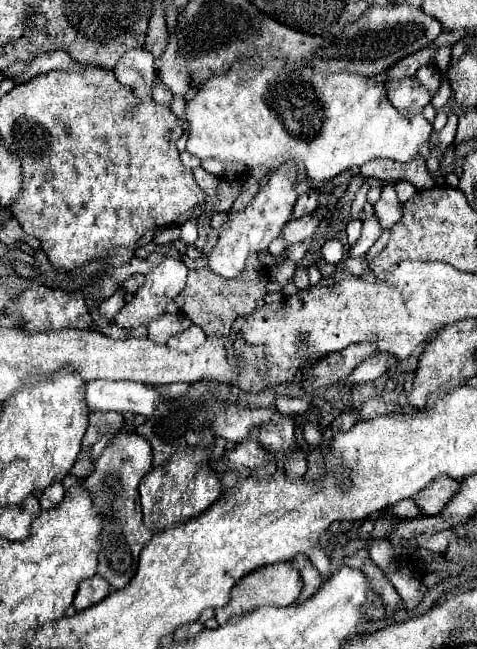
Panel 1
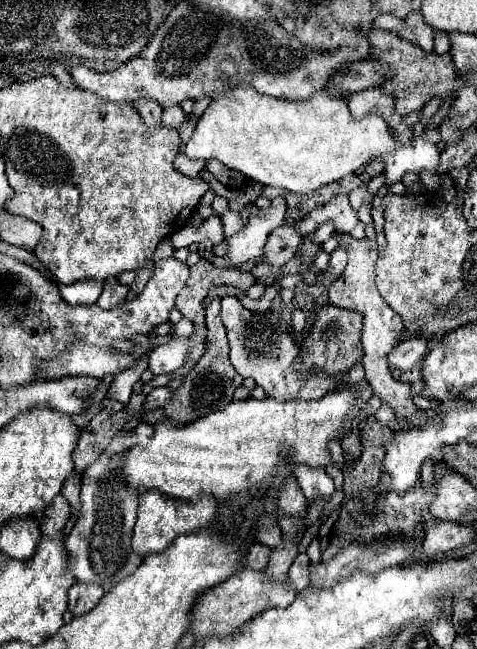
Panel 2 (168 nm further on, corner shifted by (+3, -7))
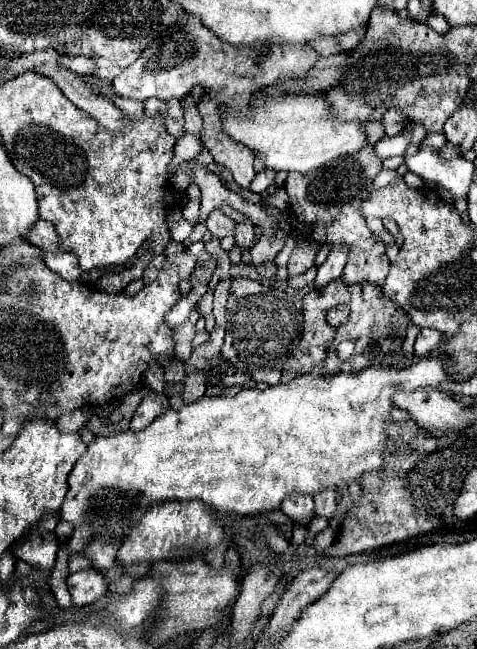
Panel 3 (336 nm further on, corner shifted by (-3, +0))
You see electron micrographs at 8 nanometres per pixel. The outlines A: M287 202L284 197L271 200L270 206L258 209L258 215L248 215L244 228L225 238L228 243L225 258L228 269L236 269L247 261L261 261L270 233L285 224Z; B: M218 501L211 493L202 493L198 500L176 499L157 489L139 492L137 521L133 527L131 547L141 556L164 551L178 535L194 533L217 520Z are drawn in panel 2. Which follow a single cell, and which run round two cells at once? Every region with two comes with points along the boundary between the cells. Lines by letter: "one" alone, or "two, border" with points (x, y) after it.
A: one
B: one

